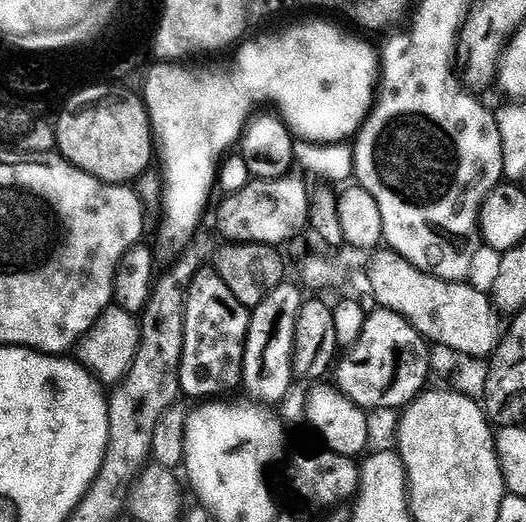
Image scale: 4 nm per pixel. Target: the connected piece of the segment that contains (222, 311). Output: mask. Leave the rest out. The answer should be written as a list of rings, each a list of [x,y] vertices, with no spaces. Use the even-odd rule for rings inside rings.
[[[201,270],[188,286],[184,303],[184,341],[180,358],[180,390],[186,397],[220,398],[227,388],[241,383],[244,346],[248,327],[251,325],[250,310],[234,298],[226,282],[218,278],[215,270]]]

